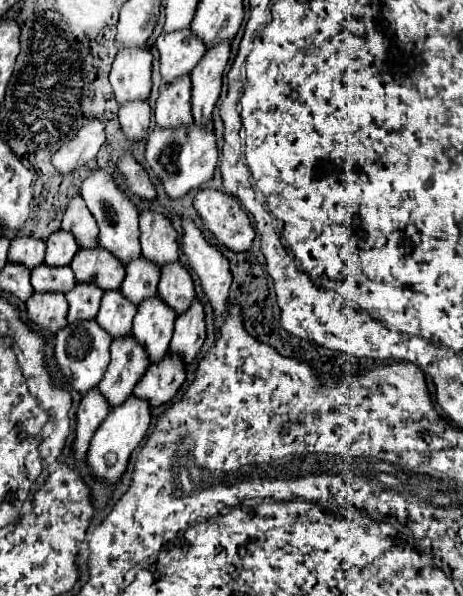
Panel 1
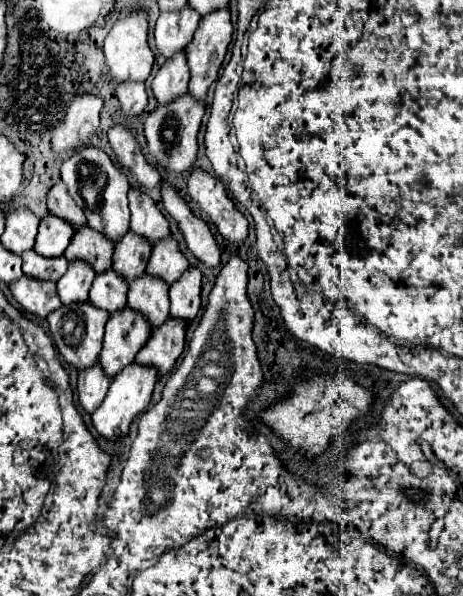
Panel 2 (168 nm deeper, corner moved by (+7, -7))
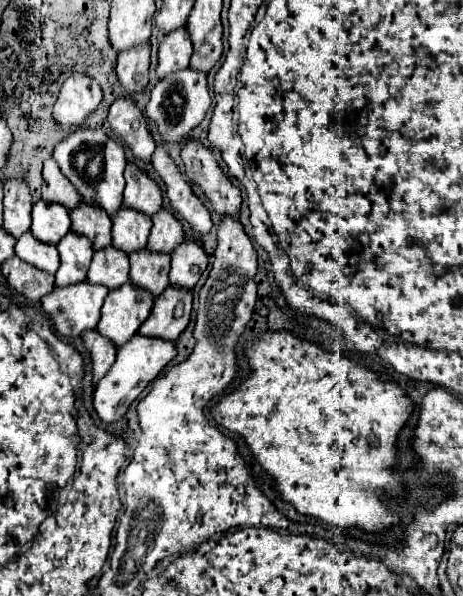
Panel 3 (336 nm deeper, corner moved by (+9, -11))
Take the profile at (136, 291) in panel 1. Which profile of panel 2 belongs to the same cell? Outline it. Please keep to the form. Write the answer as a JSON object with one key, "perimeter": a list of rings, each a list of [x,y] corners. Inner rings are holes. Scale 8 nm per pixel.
{"perimeter":[[[131,231],[115,245],[113,253],[113,271],[119,271],[127,283],[133,283],[139,279],[139,275],[145,273],[147,259],[151,255],[151,245],[147,239],[133,235]]]}

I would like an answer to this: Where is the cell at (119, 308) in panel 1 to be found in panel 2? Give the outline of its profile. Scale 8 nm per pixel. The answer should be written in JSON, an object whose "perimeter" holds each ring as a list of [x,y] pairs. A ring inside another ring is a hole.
{"perimeter":[[[113,269],[95,275],[89,303],[93,307],[105,309],[109,315],[121,311],[121,307],[127,303],[127,283]]]}

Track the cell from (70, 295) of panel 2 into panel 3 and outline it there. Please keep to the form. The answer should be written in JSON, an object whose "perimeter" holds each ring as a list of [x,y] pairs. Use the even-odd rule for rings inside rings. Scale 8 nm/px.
{"perimeter":[[[69,231],[65,239],[57,245],[59,255],[61,255],[61,267],[55,273],[55,283],[57,285],[69,285],[69,283],[79,283],[87,277],[87,269],[93,257],[93,245],[89,239],[83,235],[77,235],[75,231]]]}

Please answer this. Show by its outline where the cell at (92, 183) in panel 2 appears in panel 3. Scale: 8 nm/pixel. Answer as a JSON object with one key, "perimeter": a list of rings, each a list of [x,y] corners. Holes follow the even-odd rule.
{"perimeter":[[[79,127],[55,145],[53,157],[57,159],[63,175],[75,185],[75,189],[79,191],[79,195],[85,201],[97,203],[109,215],[119,209],[119,205],[123,201],[123,187],[125,187],[123,171],[125,171],[125,163],[127,163],[123,145],[119,141],[111,139],[101,129]]]}

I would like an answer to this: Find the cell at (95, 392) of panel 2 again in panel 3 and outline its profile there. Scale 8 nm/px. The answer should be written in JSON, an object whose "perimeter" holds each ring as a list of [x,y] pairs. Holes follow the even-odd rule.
{"perimeter":[[[95,329],[93,331],[87,331],[83,335],[83,341],[85,341],[85,347],[89,349],[91,353],[91,359],[93,359],[93,385],[97,385],[97,381],[109,371],[109,367],[113,365],[113,359],[115,359],[115,345],[111,339],[105,339],[101,333],[97,333]]]}

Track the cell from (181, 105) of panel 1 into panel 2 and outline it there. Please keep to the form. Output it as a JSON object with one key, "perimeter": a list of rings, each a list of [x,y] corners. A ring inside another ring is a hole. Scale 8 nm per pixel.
{"perimeter":[[[177,53],[173,59],[165,61],[151,83],[153,95],[159,105],[173,103],[181,95],[187,93],[189,83],[189,69],[185,61],[185,53]]]}

